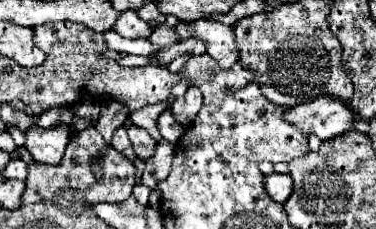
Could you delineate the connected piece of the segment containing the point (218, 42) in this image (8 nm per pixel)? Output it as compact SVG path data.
M193 21L193 23L177 23L179 41L187 37L197 37L207 45L207 53L217 61L219 67L229 69L233 63L239 61L239 47L235 45L233 27L217 23L217 21Z

